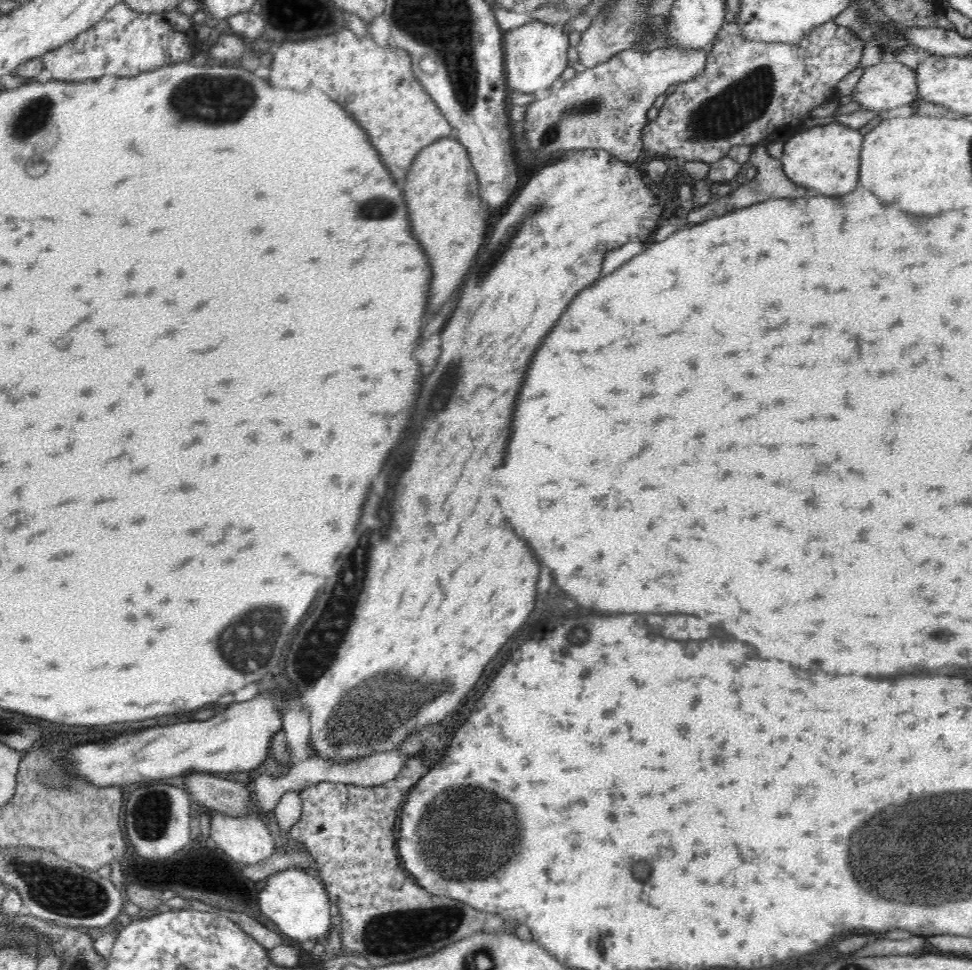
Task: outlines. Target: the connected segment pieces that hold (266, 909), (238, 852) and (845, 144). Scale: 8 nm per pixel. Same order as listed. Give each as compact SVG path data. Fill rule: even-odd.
M300 868L284 869L266 878L265 887L259 892L261 911L278 926L282 934L292 940L317 940L322 942L336 923L330 916L330 897L320 878Z
M248 806L248 814L244 818L236 818L211 810L209 813L211 816L209 836L220 847L220 850L240 864L252 866L260 864L260 862L270 859L276 853L276 848L281 845L274 840L274 836L268 831L264 822L259 819L258 809L254 806Z
M839 123L816 125L806 129L802 134L797 133L785 142L780 159L783 170L786 170L786 176L792 182L806 188L814 188L818 194L824 196L848 194L858 184L862 138L858 130Z

